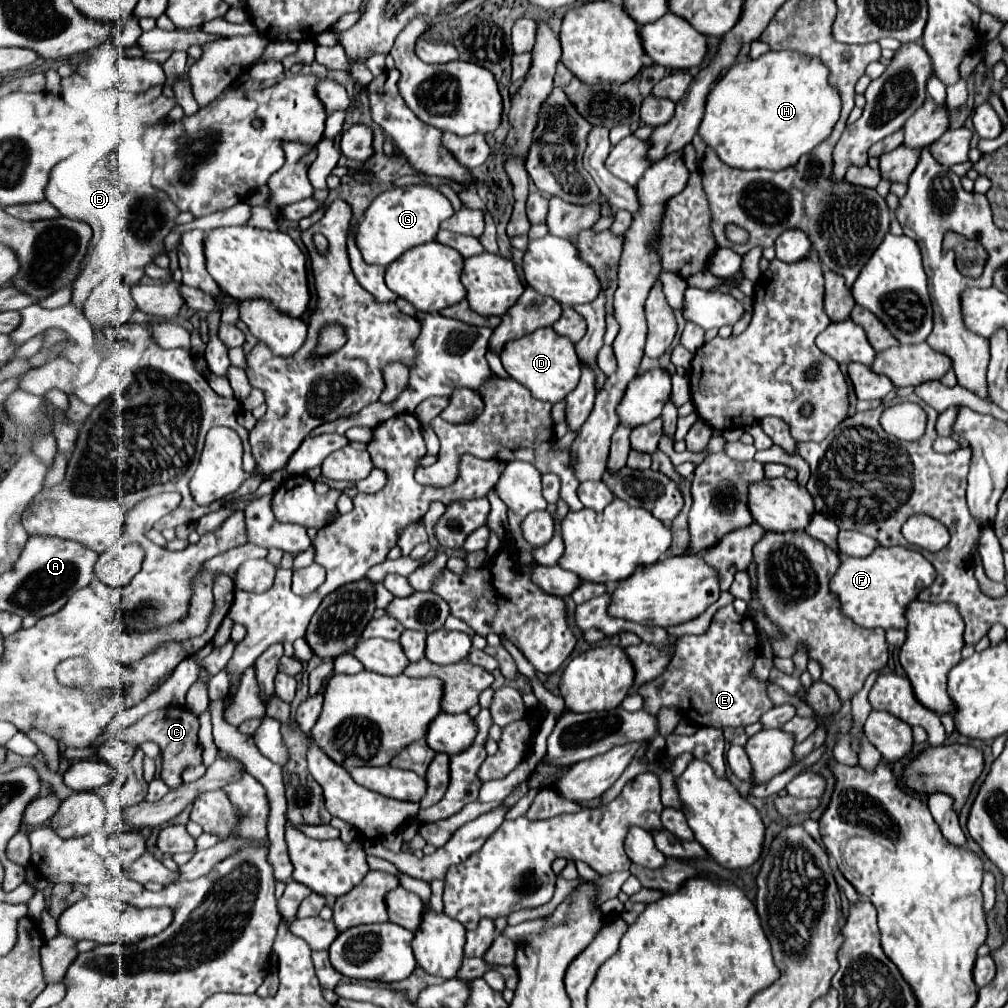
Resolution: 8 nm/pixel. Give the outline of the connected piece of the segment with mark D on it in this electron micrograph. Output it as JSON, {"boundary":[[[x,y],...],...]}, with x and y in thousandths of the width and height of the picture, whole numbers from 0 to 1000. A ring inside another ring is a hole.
{"boundary":[[[547,324],[533,326],[531,330],[521,332],[519,336],[503,340],[497,358],[501,368],[519,384],[523,384],[531,396],[545,398],[547,402],[559,398],[572,384],[576,374],[576,362],[570,352],[568,340],[559,332],[551,330]]]}

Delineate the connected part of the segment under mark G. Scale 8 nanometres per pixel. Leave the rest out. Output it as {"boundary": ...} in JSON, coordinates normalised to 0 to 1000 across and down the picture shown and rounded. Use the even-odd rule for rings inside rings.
{"boundary":[[[408,184],[408,186],[390,186],[374,193],[358,219],[354,221],[352,241],[366,263],[384,265],[402,249],[426,241],[436,229],[436,221],[449,213],[449,203],[428,184]]]}

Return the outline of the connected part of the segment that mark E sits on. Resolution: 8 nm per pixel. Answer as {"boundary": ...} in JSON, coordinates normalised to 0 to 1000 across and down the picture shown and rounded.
{"boundary":[[[727,600],[715,602],[713,608],[709,608],[705,622],[697,630],[680,630],[672,634],[670,650],[664,658],[664,662],[650,672],[648,676],[638,678],[632,688],[638,691],[638,705],[652,709],[656,701],[672,703],[676,711],[684,711],[693,719],[699,721],[739,721],[745,717],[751,717],[753,711],[767,701],[767,695],[761,689],[761,678],[751,676],[745,672],[747,658],[753,652],[753,634],[749,626],[749,618],[745,612],[735,612],[727,606]]]}

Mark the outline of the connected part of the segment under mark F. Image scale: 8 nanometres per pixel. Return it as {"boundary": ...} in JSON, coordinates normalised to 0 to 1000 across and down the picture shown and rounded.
{"boundary":[[[870,543],[860,553],[836,553],[834,563],[824,574],[824,586],[832,590],[838,610],[858,624],[898,624],[900,600],[910,590],[924,582],[930,572],[926,561],[912,549],[898,543]]]}

